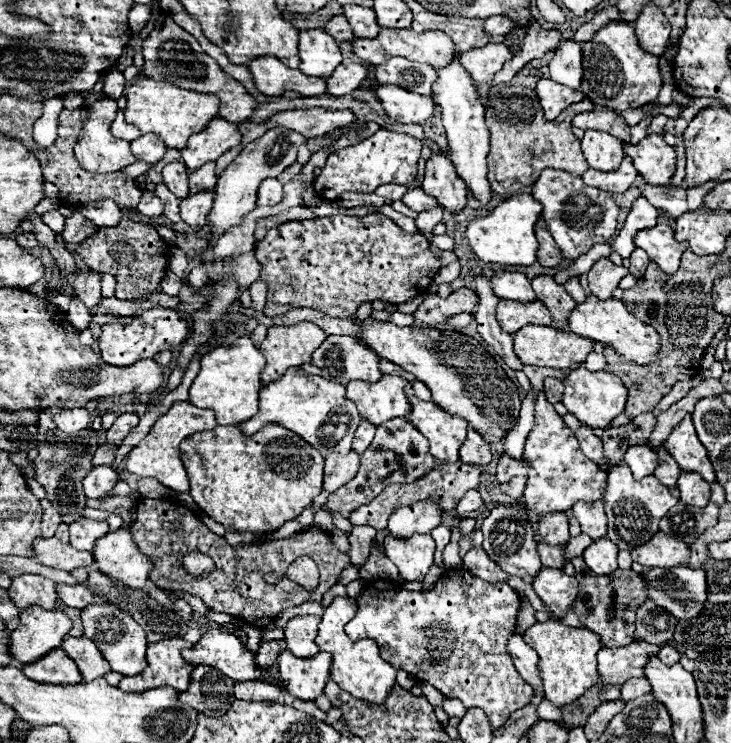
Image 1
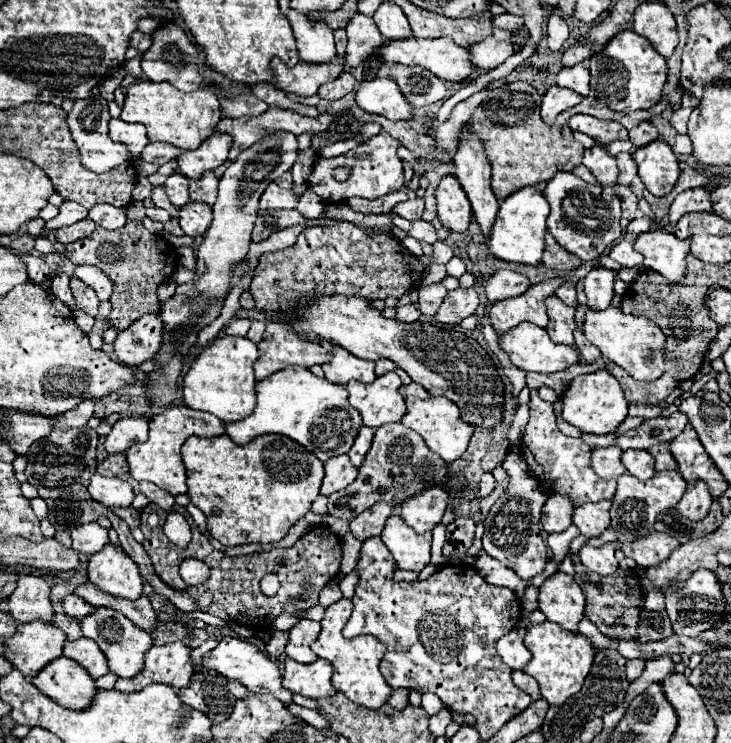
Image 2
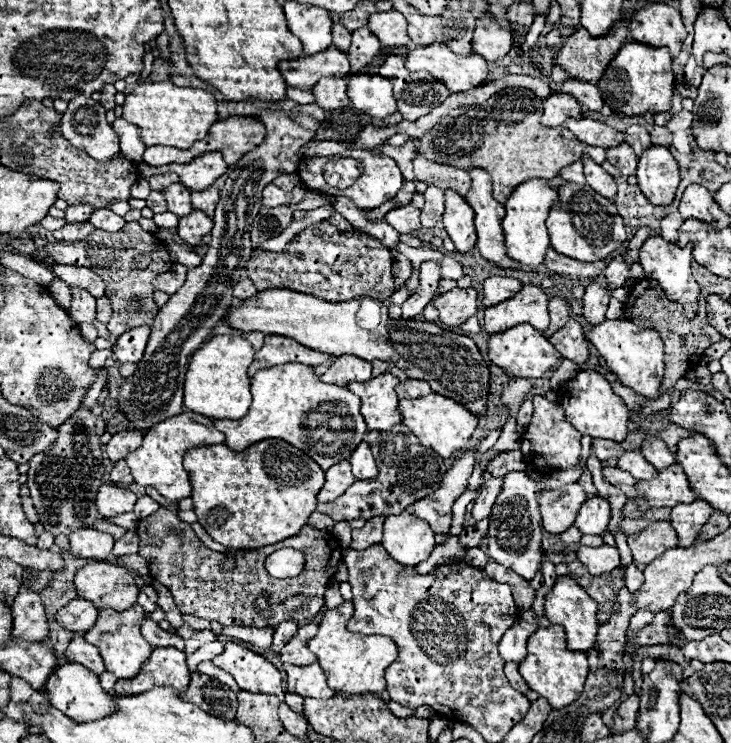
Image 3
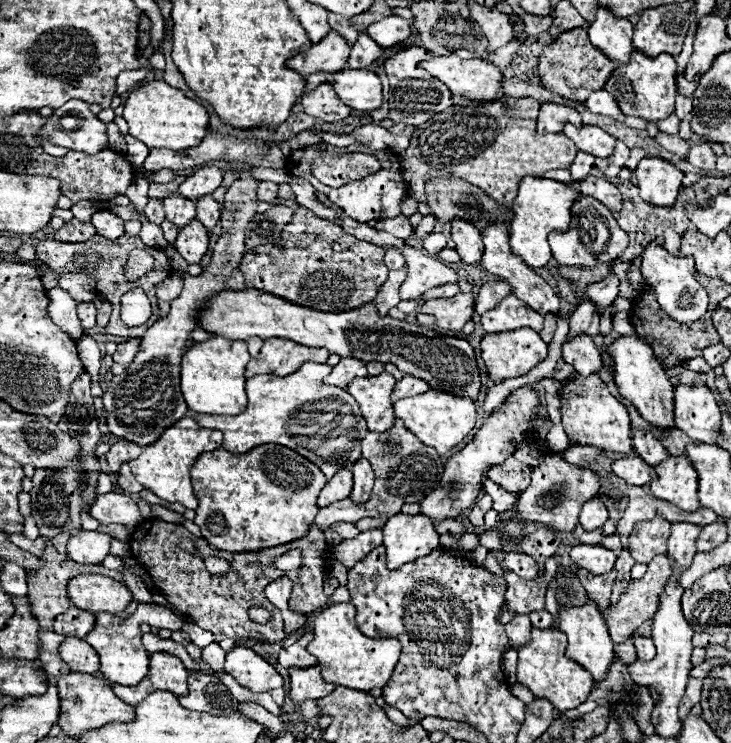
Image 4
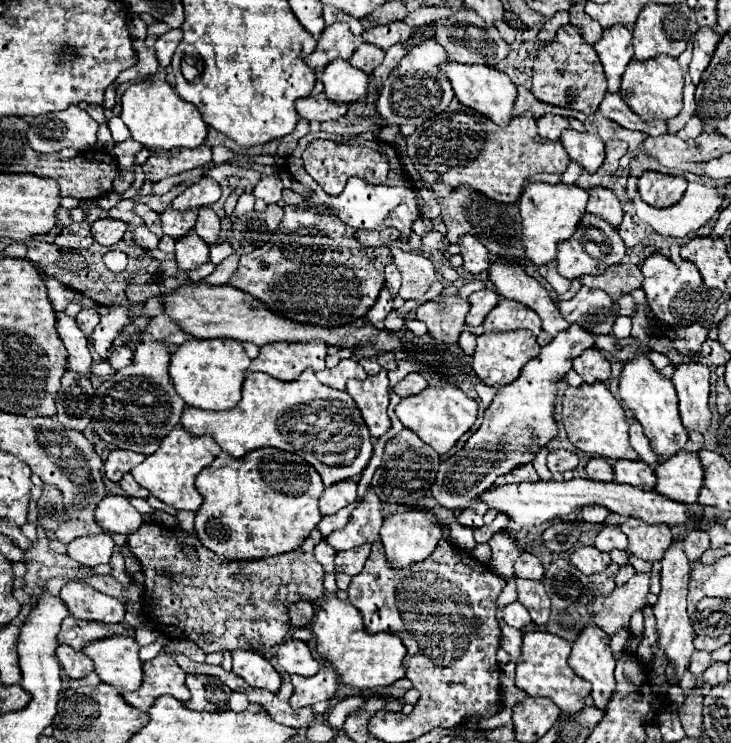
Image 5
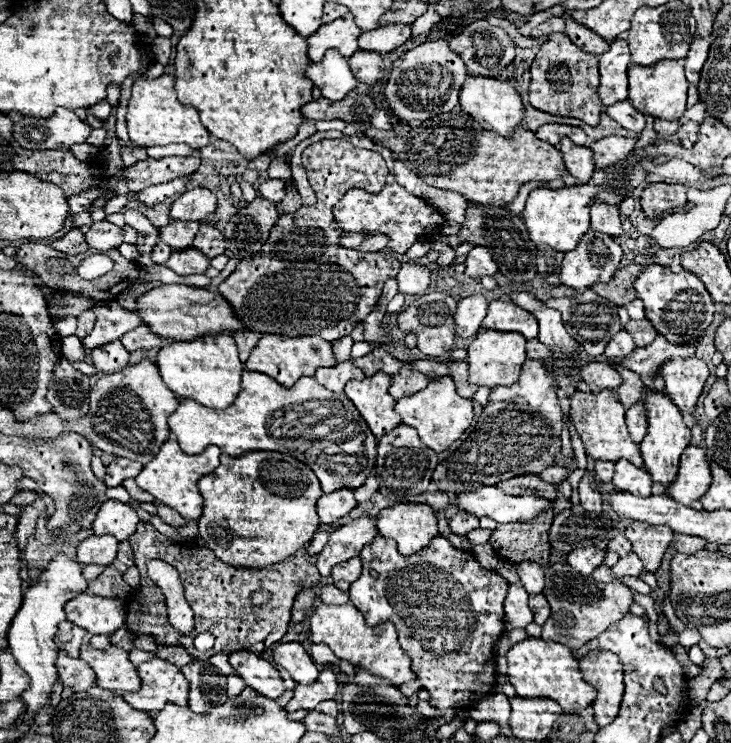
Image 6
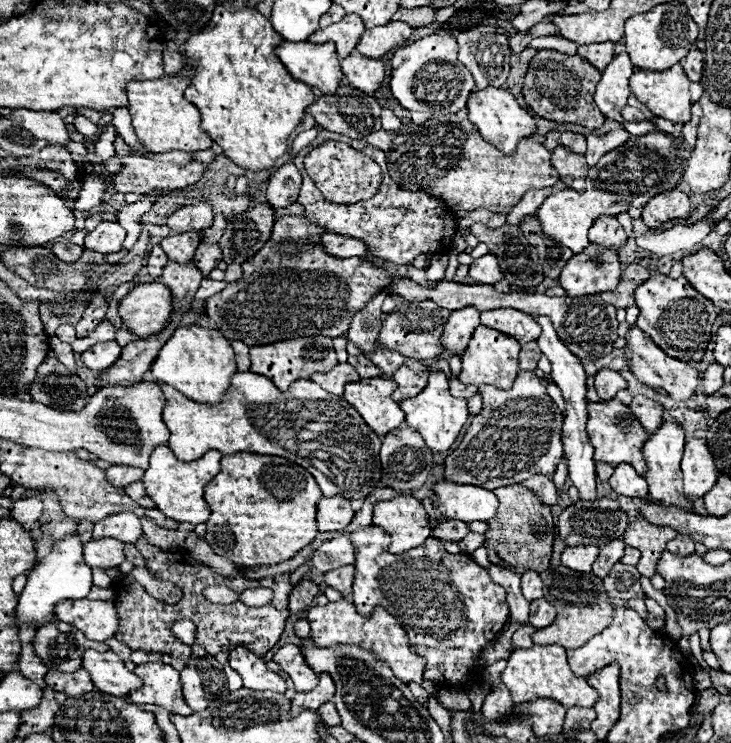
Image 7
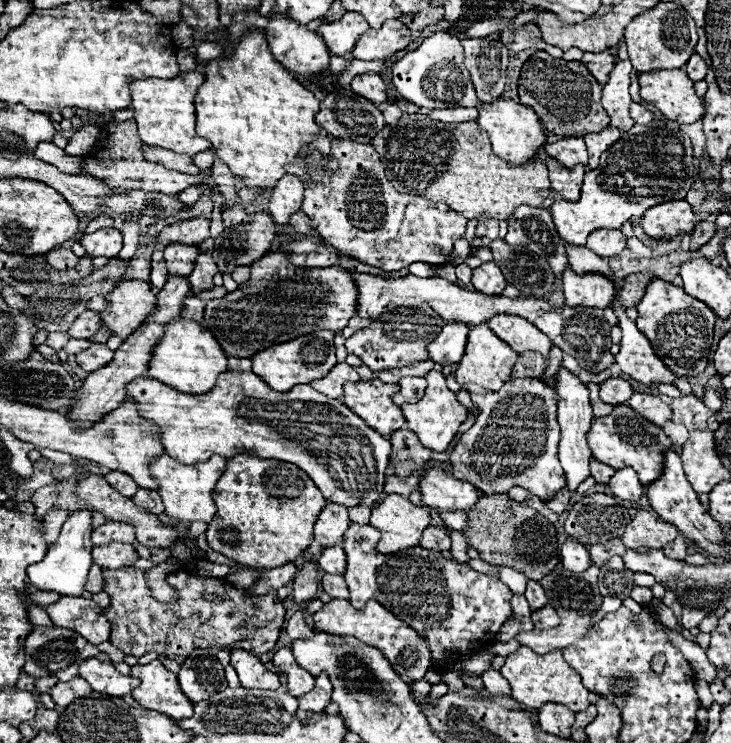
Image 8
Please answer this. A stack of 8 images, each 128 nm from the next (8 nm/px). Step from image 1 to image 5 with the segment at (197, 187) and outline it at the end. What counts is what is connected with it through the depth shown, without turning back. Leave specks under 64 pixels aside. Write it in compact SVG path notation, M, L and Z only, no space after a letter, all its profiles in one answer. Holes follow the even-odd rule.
M210 206L198 208L198 222L196 222L194 230L198 232L198 236L200 236L206 244L214 244L214 242L218 240L220 218L216 216L216 212L214 212Z

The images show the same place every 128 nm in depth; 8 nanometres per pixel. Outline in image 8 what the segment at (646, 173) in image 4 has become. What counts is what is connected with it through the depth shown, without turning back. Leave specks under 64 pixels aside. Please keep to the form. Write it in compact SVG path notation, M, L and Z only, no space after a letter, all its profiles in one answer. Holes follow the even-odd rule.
M670 200L648 208L642 216L642 228L652 238L674 238L678 232L694 232L694 212L686 200Z

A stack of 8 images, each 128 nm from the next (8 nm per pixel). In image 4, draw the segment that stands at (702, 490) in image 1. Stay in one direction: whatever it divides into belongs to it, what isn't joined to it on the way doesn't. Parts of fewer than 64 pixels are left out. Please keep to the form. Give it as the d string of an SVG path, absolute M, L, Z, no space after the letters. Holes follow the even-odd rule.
M674 522L672 534L668 538L668 556L674 558L674 566L686 568L690 566L696 554L696 538L700 536L702 526L690 522Z

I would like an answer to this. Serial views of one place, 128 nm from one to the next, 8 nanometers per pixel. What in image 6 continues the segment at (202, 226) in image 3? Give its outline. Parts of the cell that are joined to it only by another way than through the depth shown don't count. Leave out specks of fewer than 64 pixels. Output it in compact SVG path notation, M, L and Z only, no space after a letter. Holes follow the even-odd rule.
M190 246L184 252L172 252L172 256L166 264L176 274L188 276L188 274L204 274L210 266L210 260L202 252L198 252L198 248Z

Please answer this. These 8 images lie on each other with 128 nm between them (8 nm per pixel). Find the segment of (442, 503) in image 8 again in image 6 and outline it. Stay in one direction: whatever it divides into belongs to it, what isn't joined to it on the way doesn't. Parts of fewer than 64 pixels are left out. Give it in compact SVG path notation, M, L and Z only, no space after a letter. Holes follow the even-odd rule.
M482 486L472 492L458 492L456 504L474 516L490 516L500 524L530 522L540 512L550 508L550 500L542 498L534 490L526 490L520 496L502 492L498 486Z

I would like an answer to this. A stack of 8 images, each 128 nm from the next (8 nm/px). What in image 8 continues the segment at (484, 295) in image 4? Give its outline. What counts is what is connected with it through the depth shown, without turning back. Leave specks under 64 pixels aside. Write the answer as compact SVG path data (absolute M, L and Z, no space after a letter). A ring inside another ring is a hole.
M448 322L436 340L428 346L428 356L440 364L456 364L464 356L470 326L462 322Z

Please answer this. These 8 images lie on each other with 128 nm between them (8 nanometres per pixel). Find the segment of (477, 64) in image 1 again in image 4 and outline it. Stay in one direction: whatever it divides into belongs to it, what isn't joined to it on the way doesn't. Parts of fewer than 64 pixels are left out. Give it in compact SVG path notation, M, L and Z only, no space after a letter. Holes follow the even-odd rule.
M470 2L470 16L474 22L478 22L482 34L486 36L488 40L488 52L494 52L496 48L500 46L506 46L512 38L514 38L514 32L512 32L512 24L508 20L506 14L498 12L496 8L484 8L476 2Z

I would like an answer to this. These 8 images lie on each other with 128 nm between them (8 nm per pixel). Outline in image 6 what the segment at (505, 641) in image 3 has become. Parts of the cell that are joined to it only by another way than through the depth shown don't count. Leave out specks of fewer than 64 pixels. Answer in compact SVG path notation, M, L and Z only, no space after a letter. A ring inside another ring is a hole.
M520 582L508 586L508 596L504 602L504 624L508 630L526 628L532 622L532 612L528 608L528 592Z

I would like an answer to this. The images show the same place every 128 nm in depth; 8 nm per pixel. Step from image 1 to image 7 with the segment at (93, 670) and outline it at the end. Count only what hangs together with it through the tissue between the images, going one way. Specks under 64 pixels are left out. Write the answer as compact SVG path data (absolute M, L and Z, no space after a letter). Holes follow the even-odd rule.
M50 668L46 674L46 684L56 692L66 692L68 696L82 696L94 690L94 684L84 668L78 668L76 672L70 672L70 674Z

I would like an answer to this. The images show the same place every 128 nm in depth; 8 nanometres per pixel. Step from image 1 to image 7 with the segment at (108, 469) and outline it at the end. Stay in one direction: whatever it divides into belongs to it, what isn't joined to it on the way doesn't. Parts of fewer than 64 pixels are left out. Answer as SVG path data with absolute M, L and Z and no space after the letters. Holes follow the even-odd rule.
M126 510L126 512L118 512L98 520L94 524L92 534L94 534L94 540L116 538L120 542L136 542L142 534L142 524L134 512Z

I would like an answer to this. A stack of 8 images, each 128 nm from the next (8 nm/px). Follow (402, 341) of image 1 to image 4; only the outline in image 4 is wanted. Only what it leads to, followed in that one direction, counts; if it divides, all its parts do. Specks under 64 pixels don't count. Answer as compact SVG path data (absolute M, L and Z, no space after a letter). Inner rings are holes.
M252 288L240 292L226 290L206 304L200 316L200 326L230 340L248 340L252 336L262 340L288 338L308 348L326 348L330 354L338 356L354 356L364 362L390 362L404 374L422 376L422 380L426 380L434 390L470 400L478 398L482 384L476 354L466 340L406 320L380 316L372 302L344 312L318 312Z

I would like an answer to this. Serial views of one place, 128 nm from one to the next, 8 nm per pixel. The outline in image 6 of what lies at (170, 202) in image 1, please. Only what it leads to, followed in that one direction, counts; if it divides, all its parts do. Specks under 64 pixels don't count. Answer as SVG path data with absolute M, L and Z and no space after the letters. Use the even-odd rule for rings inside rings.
M124 210L124 218L126 218L126 224L132 226L132 228L136 228L138 234L140 234L140 238L136 242L140 254L152 252L152 248L160 240L158 230L152 226L152 222L144 214L140 214L138 210Z

